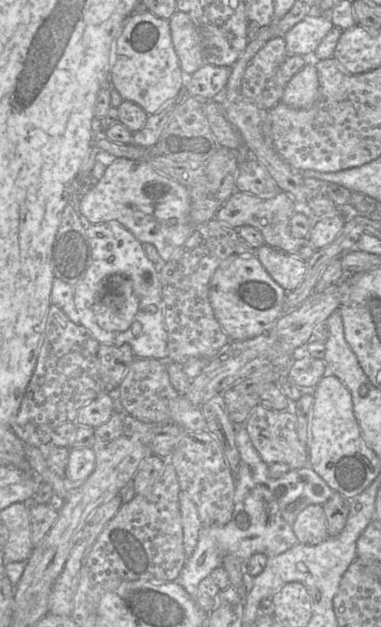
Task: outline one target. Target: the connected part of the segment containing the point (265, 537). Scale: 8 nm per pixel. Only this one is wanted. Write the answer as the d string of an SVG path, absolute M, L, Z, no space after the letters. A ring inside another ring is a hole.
M237 426L236 445L240 463L235 476L232 518L223 526L201 527L197 545L175 581L195 600L200 582L215 568L222 567L226 555L231 554L247 562L256 553L270 558L297 545L299 541L293 532L293 524L298 514L309 505L323 505L335 492L310 465L290 470L280 478L271 478L269 466L254 448L246 427Z

